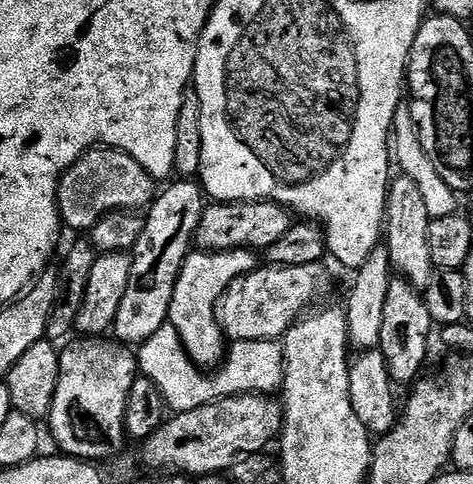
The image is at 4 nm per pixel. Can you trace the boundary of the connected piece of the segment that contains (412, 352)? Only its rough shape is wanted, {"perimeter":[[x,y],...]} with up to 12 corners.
{"perimeter":[[392,277],[377,347],[392,382],[424,373],[435,329],[420,287]]}

